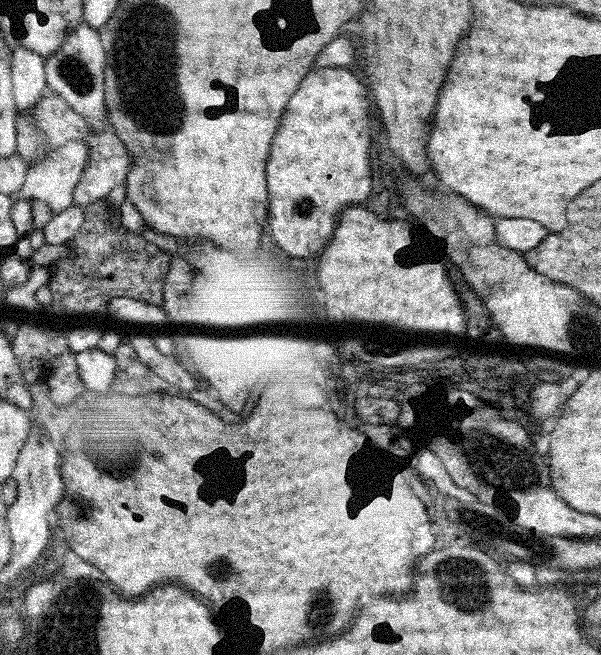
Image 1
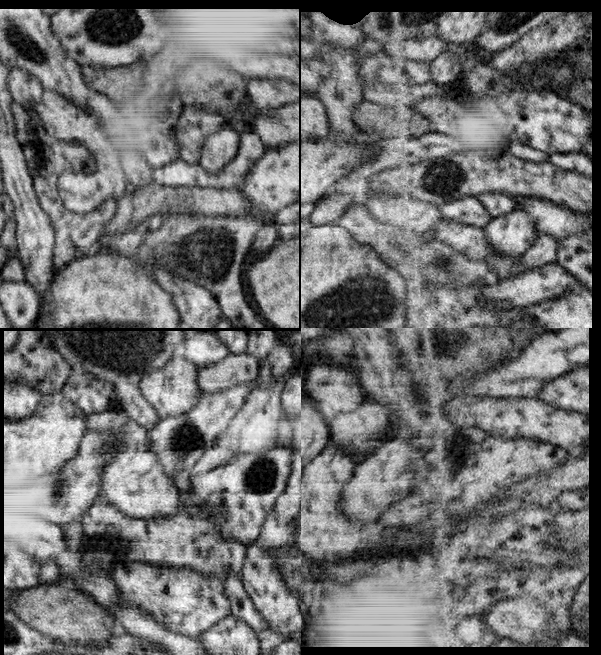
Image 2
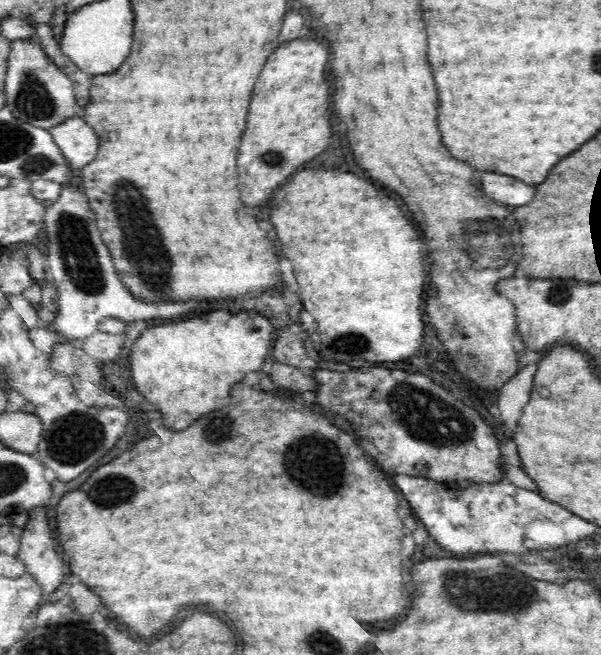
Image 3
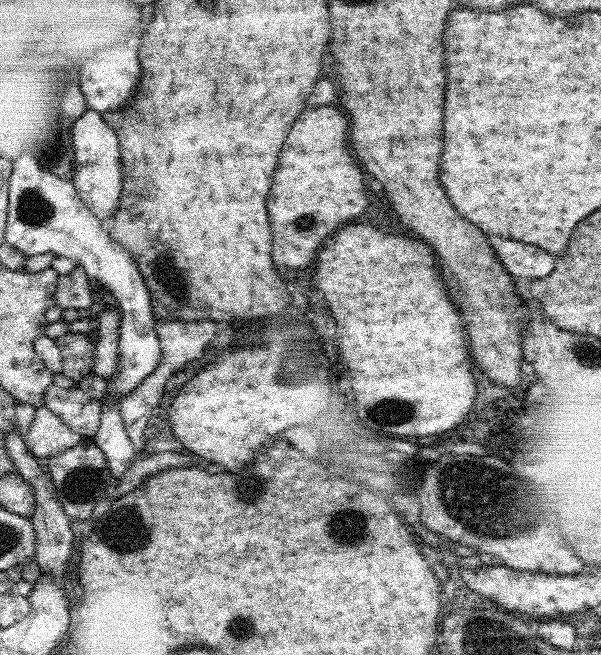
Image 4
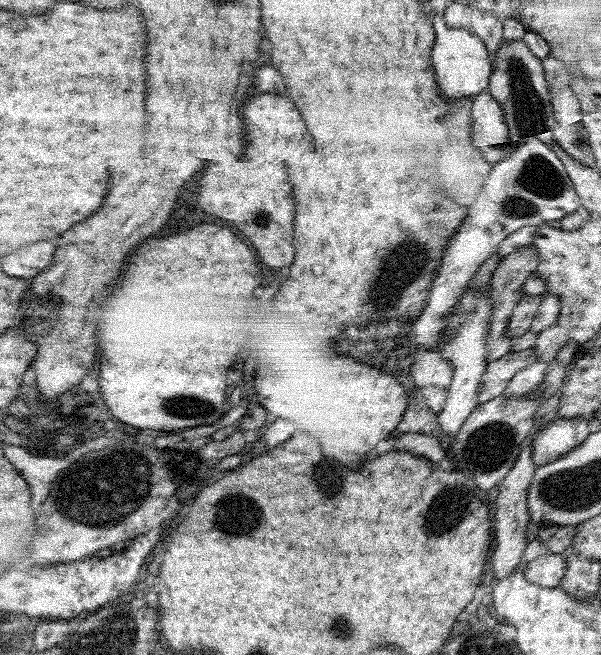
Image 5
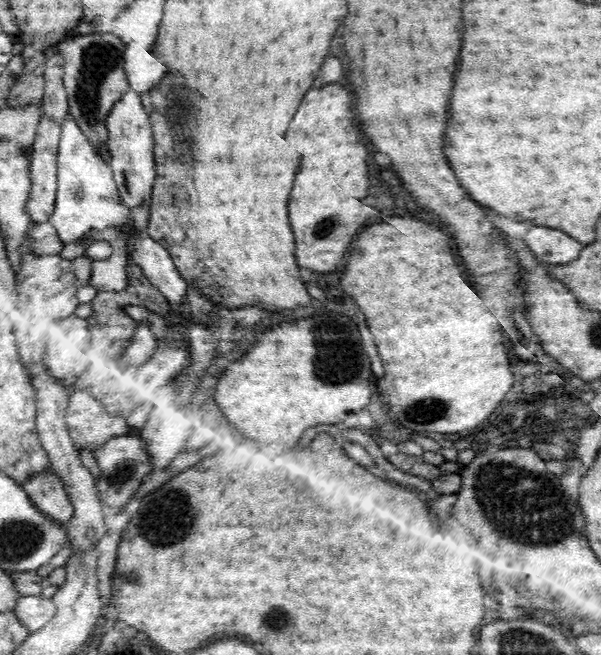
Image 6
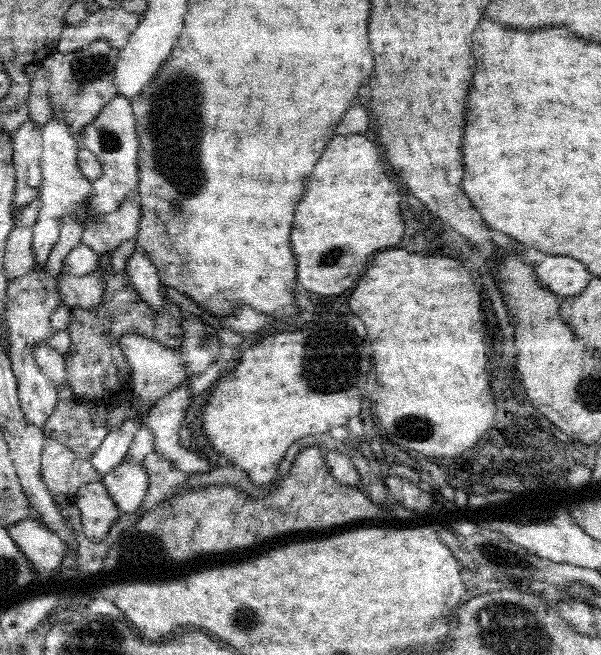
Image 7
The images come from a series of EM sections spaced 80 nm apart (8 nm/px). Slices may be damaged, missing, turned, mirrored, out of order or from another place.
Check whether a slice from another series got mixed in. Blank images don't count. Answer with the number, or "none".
2

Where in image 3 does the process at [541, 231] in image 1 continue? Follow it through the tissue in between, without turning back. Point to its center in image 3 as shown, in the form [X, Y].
[505, 190]

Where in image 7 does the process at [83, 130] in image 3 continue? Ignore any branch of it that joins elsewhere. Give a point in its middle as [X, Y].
[113, 137]

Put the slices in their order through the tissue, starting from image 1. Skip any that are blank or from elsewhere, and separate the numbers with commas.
1, 7, 6, 4, 5, 3

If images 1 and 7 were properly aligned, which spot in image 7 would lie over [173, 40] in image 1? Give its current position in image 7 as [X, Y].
[205, 102]

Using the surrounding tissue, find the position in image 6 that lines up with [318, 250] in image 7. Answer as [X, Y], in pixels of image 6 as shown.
[310, 222]

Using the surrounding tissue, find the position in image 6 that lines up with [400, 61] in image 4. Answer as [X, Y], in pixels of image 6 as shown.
[413, 35]

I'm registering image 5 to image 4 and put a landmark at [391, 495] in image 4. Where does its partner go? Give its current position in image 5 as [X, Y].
[194, 482]

